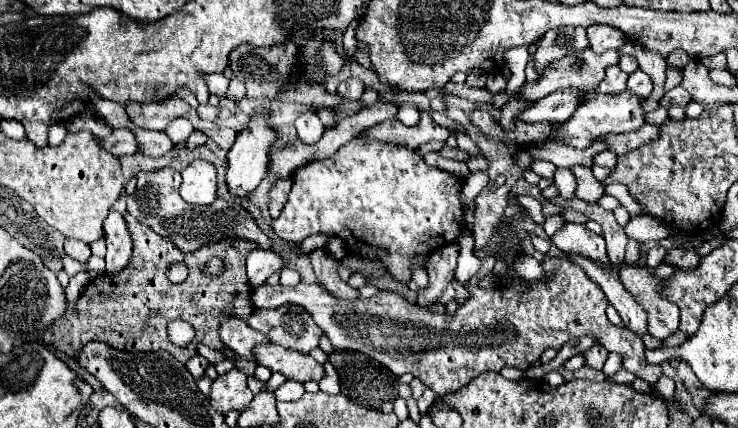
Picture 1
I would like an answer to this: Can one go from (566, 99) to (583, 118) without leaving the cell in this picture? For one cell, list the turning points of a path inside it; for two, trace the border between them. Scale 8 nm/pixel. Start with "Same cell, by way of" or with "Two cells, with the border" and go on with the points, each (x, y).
Two cells, with the border (554, 125), (562, 124), (563, 122), (569, 120), (569, 118), (575, 113), (575, 110), (577, 110), (577, 108), (580, 108), (582, 102)

